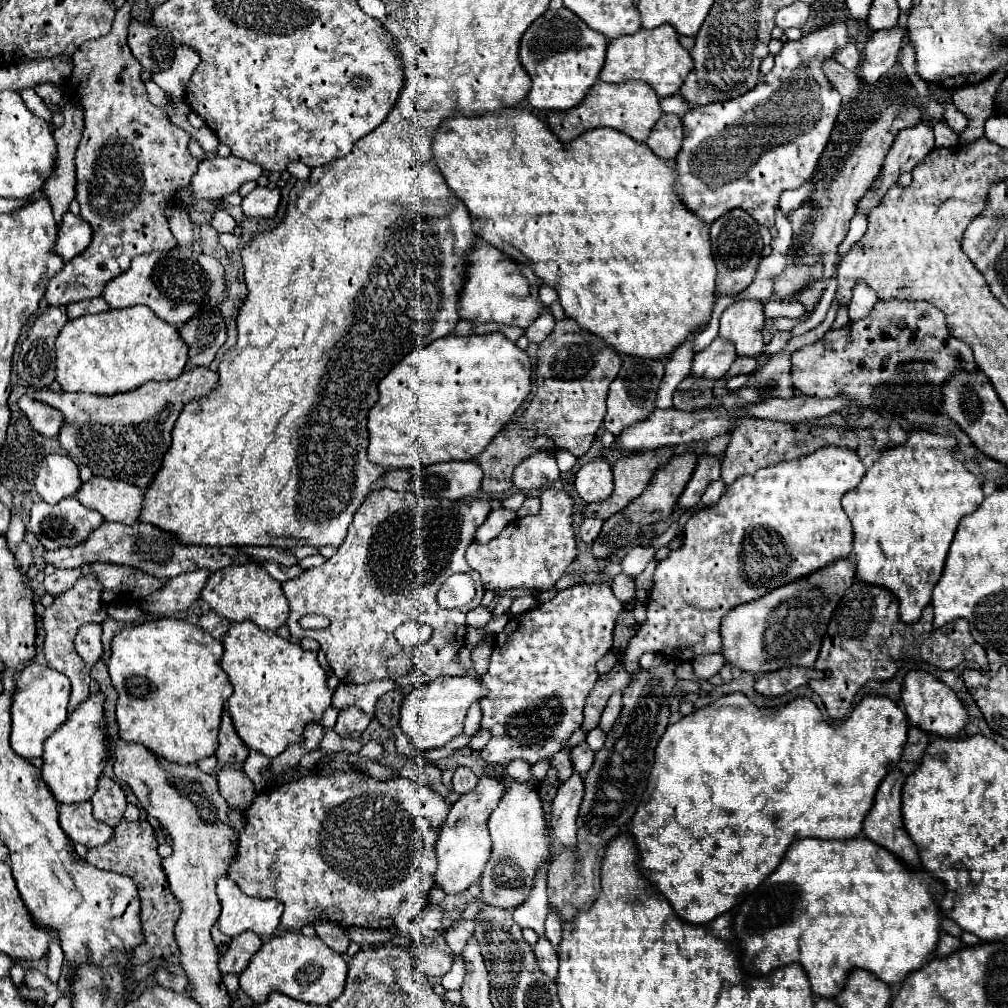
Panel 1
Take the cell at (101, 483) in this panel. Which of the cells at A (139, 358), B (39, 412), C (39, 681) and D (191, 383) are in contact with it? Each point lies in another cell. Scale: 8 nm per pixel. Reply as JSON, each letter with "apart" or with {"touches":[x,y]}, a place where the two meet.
{"A":"apart","B":"apart","C":"apart","D":{"touches":[121,480]}}

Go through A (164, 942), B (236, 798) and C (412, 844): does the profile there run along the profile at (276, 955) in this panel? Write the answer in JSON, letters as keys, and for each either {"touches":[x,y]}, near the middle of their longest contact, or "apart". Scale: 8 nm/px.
{"A":"apart","B":"apart","C":{"touches":[292,930]}}

